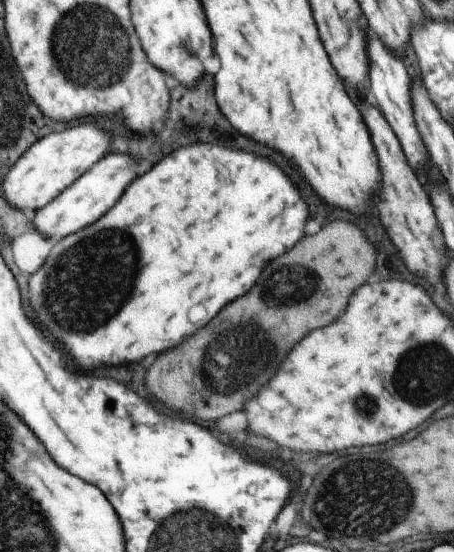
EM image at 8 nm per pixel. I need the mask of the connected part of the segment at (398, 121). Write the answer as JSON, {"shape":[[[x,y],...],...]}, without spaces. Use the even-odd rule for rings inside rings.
{"shape":[[[370,37],[370,41],[368,41],[368,57],[370,57],[370,93],[374,95],[382,115],[388,119],[390,127],[398,135],[410,167],[416,173],[420,173],[420,171],[426,169],[430,157],[428,157],[428,149],[424,145],[425,141],[418,131],[414,113],[412,113],[413,109],[410,101],[412,101],[411,87],[413,86],[413,79],[410,78],[404,62],[402,60],[398,61],[378,39]]]}

